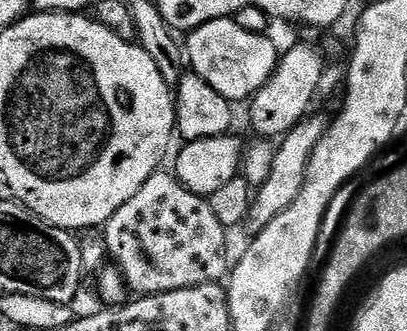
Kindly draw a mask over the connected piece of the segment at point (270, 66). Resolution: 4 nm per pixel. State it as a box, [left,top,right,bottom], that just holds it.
[186,18,278,101]

